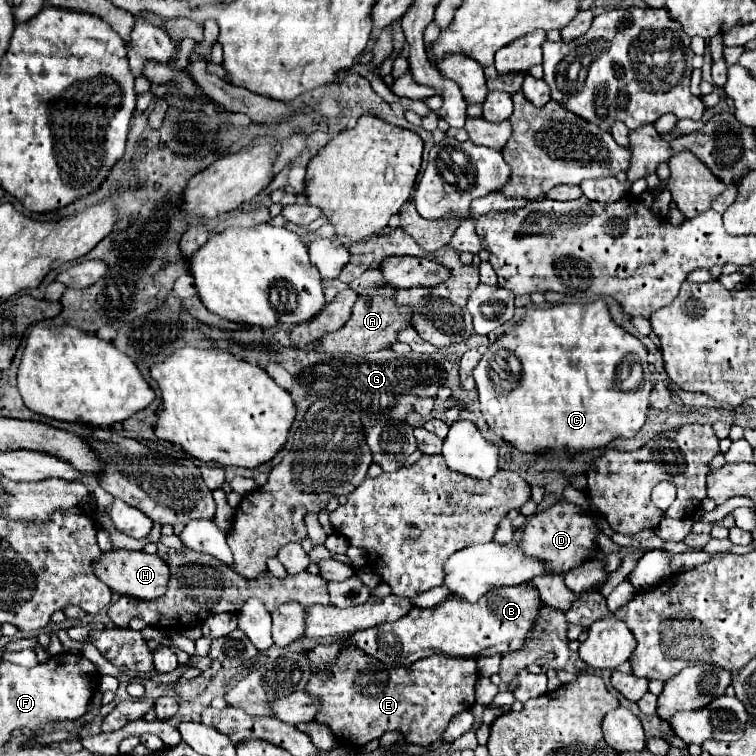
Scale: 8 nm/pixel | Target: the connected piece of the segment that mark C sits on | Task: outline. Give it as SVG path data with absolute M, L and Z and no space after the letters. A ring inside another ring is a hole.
M602 299L594 303L528 307L522 323L510 333L500 335L474 369L482 415L498 439L512 443L524 453L544 453L548 449L588 451L606 447L612 439L632 437L646 421L648 393L652 389L646 355L646 347L612 319L608 305ZM634 367L640 367L642 375L630 377Z

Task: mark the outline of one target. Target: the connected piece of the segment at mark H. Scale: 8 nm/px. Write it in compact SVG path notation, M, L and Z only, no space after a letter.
M112 549L108 553L100 553L100 557L92 563L92 569L98 579L102 579L112 591L118 591L122 595L132 595L138 599L156 599L164 595L166 583L170 577L168 565L158 555L150 555L146 551L140 553L128 553L128 549Z

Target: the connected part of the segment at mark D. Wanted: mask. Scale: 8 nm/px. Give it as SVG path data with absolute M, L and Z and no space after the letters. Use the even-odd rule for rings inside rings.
M558 501L546 511L534 513L528 517L526 527L524 527L522 547L528 555L546 561L548 569L552 569L554 573L566 573L592 557L590 549L594 545L594 537L598 531L600 529L582 507L568 501Z

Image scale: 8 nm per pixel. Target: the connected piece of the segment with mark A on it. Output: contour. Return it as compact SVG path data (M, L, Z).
M388 285L374 287L368 293L358 297L358 301L352 309L352 317L348 319L348 323L342 329L338 329L336 333L324 335L322 341L318 341L318 343L308 343L308 345L288 343L288 347L304 349L304 351L318 351L322 347L324 353L352 353L352 355L364 355L370 351L386 349L396 341L396 333L400 329L410 327L410 309L396 307L392 303L392 295L394 295L394 289Z

